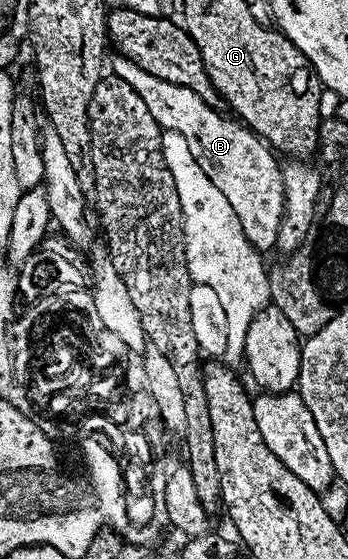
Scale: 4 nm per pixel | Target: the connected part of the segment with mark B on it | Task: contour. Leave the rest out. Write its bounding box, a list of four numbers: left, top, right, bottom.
[113,56,284,251]

